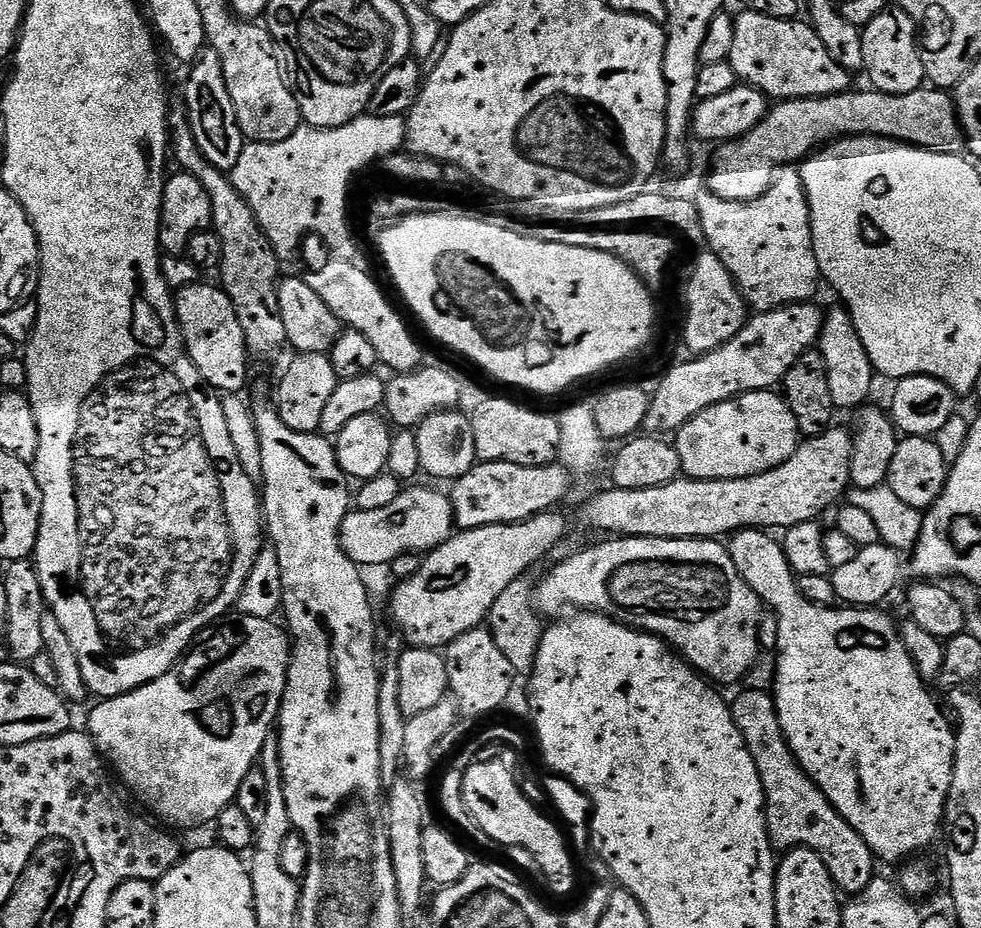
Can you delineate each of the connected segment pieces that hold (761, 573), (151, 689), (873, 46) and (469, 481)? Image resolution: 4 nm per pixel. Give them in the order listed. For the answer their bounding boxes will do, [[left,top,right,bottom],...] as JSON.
[[726,528,956,865],[86,610,293,828],[862,6,925,94],[451,462,570,529]]

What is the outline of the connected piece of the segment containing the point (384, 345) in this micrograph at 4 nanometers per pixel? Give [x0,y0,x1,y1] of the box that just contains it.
[307,258,425,373]

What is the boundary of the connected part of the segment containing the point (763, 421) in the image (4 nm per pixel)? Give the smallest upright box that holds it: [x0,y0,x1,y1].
[674,390,802,480]

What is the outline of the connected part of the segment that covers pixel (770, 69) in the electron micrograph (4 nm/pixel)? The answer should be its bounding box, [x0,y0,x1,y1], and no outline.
[728,11,850,102]

